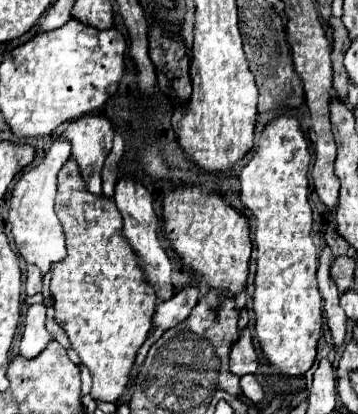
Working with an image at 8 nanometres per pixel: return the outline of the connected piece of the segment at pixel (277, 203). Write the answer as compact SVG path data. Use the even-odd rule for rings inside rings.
M279 115L267 123L261 131L259 147L251 153L249 163L241 171L241 199L245 207L257 219L255 225L255 247L257 247L257 275L253 293L253 311L257 317L255 331L263 353L269 363L283 375L305 373L315 359L317 339L323 323L323 297L317 289L317 265L319 255L311 239L311 207L309 207L309 149L307 139L301 131L299 119L293 115Z

